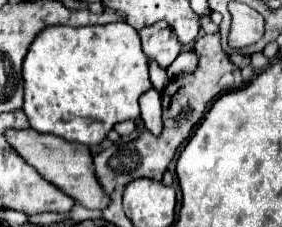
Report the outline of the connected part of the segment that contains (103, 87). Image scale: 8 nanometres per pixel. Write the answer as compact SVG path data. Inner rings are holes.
M126 22L42 30L26 54L22 76L24 114L30 128L84 146L102 144L118 122L136 120L140 116L140 96L152 90L140 36Z

